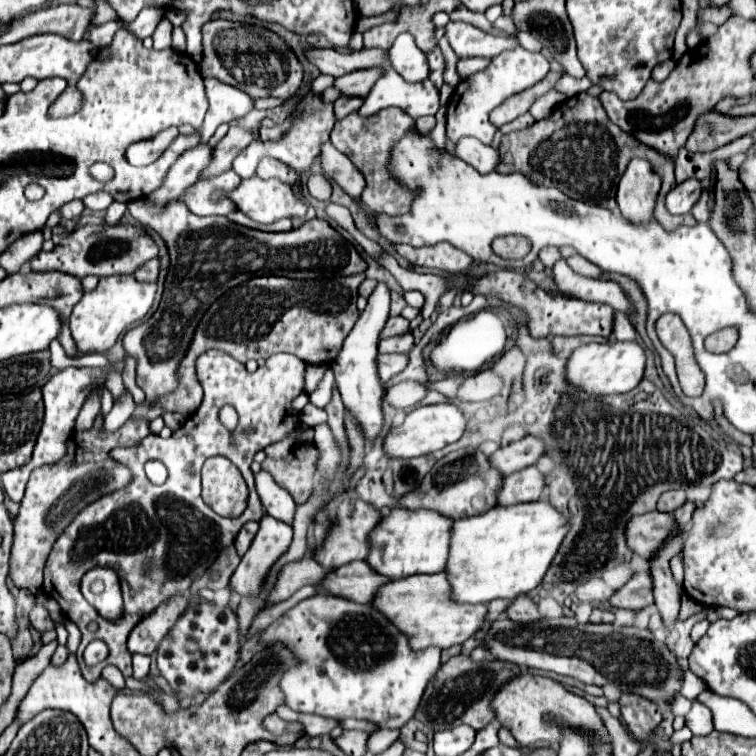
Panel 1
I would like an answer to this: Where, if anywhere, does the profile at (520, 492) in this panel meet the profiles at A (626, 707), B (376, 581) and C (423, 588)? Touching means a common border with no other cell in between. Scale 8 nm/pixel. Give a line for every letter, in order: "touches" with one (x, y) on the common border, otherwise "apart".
A: apart
B: apart
C: apart

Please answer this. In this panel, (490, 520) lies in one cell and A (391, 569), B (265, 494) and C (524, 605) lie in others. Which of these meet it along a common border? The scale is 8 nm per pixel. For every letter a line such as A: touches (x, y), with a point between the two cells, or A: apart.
A: touches (450, 545)
B: apart
C: touches (517, 596)

